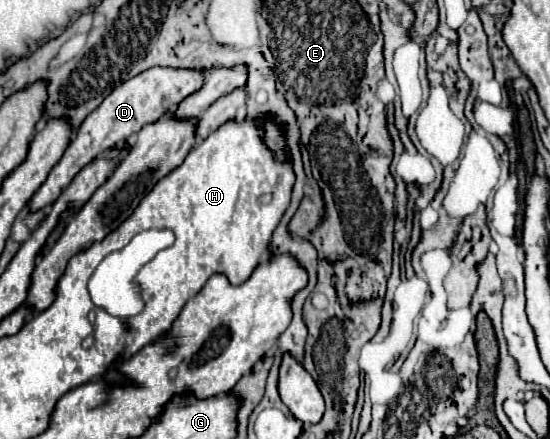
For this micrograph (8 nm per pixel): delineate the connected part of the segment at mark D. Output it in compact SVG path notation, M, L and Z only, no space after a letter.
M149 68L147 72L141 72L139 76L123 82L117 86L99 108L95 108L79 126L75 132L75 138L67 146L65 154L61 156L59 164L49 172L45 184L35 192L31 202L27 204L29 210L41 210L45 206L51 206L61 192L73 182L73 178L83 170L85 164L89 164L95 156L103 154L107 148L121 144L131 134L137 134L141 128L157 122L161 116L165 116L169 110L179 104L179 100L195 94L201 88L203 72L197 70L175 70L175 68Z

